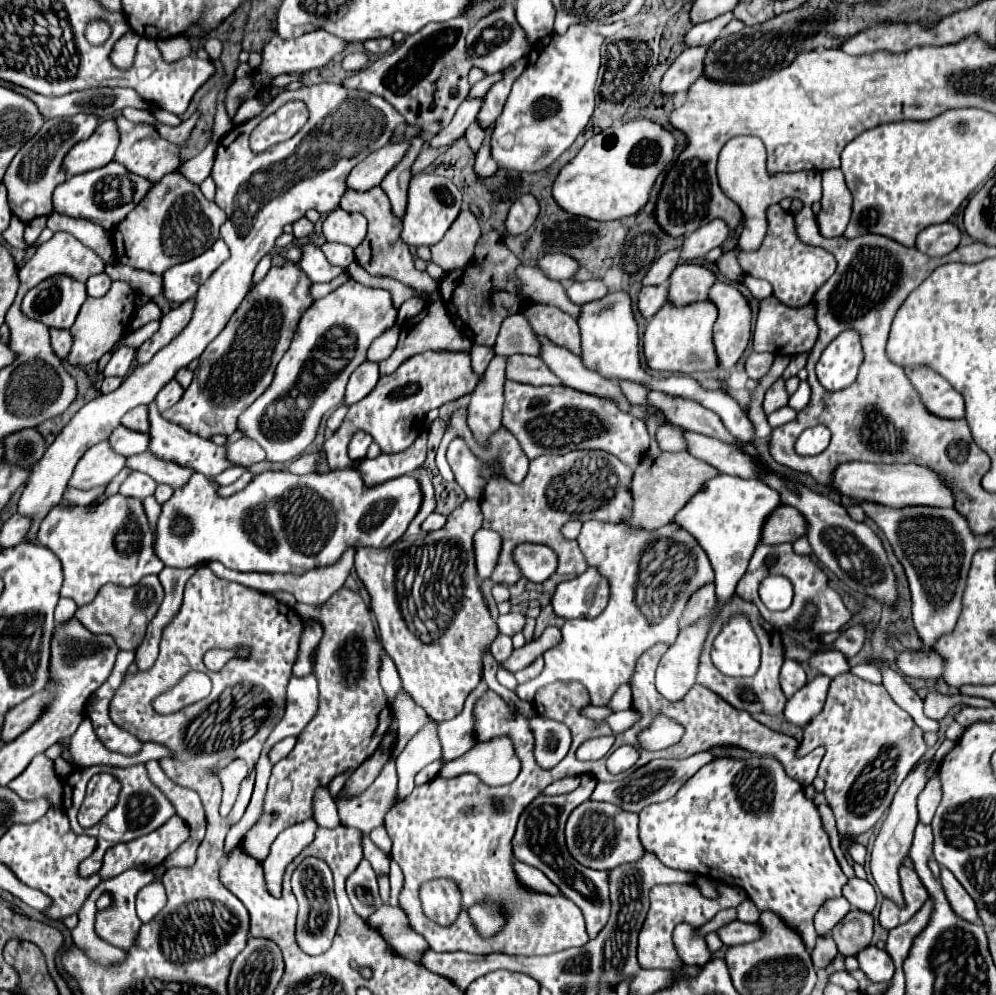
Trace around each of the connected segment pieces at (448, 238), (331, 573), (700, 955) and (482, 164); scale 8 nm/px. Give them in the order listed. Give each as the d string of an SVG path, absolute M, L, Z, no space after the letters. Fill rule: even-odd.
M463 209L445 237L431 247L431 261L443 271L465 267L473 255L473 247L481 235L479 223L469 209Z
M345 551L345 555L339 559L339 563L331 565L331 567L319 567L319 569L313 569L305 575L271 575L271 573L239 573L239 571L231 571L227 567L223 567L221 563L209 563L209 569L221 577L221 579L227 579L227 581L237 581L237 583L243 583L245 587L251 587L251 589L257 589L257 591L263 591L263 593L271 593L271 591L287 591L291 593L299 603L309 603L309 605L321 605L325 603L335 591L339 591L345 583L345 579L349 577L351 569L353 569L353 559L355 553L353 551Z
M681 923L675 927L673 941L675 941L677 955L679 955L681 963L685 963L685 965L705 965L711 959L711 953L707 949L705 941L695 939L695 927L691 927L687 923Z
M491 123L491 127L487 127L487 137L483 141L483 147L479 149L477 153L477 161L475 161L475 171L479 177L491 177L495 173L495 161L491 159L491 145L489 145L489 139L491 139L491 131L493 131L495 123Z

